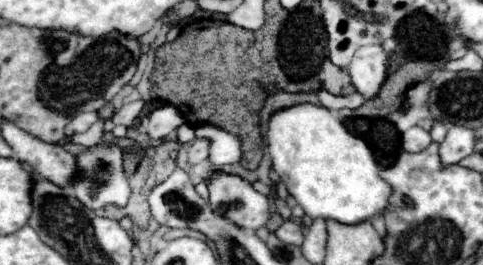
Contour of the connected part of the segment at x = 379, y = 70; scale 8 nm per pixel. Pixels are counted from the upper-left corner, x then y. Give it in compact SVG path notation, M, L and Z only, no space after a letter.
M363 46L357 50L349 66L349 74L353 86L365 100L373 100L381 90L387 78L387 66L389 54L383 50L383 46Z

